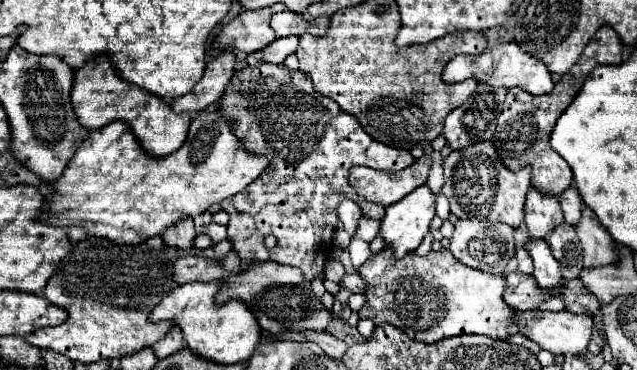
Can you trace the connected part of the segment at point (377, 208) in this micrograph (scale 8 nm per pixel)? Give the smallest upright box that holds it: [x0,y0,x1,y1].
[356,197,384,219]

